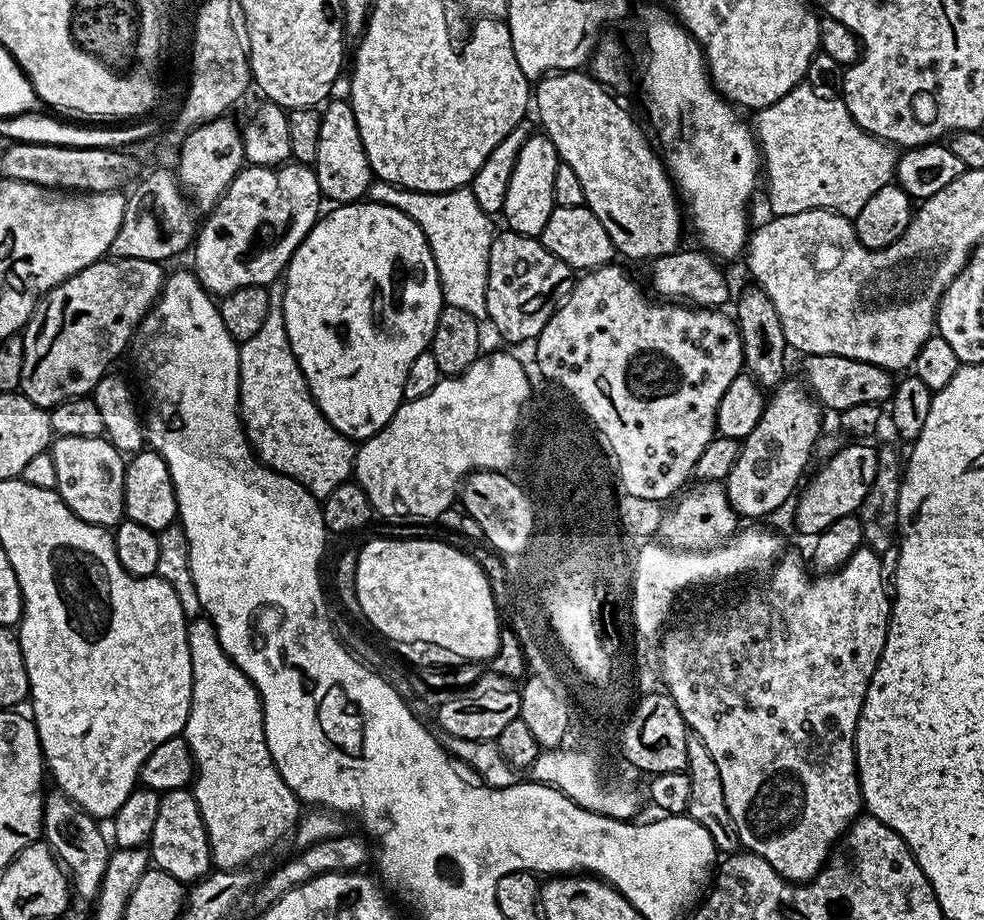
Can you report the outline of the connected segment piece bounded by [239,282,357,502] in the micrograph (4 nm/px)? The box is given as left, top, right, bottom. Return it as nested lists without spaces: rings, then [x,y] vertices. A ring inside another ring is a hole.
[[[273,283],[268,297],[274,307],[266,314],[262,330],[239,345],[240,422],[261,464],[294,478],[294,482],[323,502],[338,486],[353,479],[357,445],[330,426],[310,394],[286,334],[284,309],[280,307],[284,303],[283,283]]]

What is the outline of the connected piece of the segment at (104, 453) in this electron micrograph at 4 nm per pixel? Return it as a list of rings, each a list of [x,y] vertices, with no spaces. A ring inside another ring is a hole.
[[[56,436],[51,446],[54,471],[58,478],[55,491],[78,518],[100,528],[115,529],[124,514],[125,457],[104,436],[70,438]]]

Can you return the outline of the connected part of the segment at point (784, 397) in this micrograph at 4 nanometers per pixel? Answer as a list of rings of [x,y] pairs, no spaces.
[[[785,378],[776,385],[767,397],[758,426],[754,426],[747,438],[740,441],[738,460],[726,481],[729,506],[740,518],[749,516],[752,519],[749,521],[756,522],[759,516],[778,511],[788,499],[788,503],[793,499],[805,479],[804,467],[808,459],[813,459],[816,442],[822,435],[822,408],[807,387],[796,380]]]

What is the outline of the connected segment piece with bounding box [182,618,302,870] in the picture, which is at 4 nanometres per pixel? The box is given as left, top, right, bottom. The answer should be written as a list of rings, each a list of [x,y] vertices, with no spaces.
[[[207,618],[188,621],[192,705],[182,733],[192,752],[194,795],[206,826],[215,867],[235,870],[268,852],[295,829],[302,804],[282,782],[266,746],[264,707],[258,690],[229,658]]]

